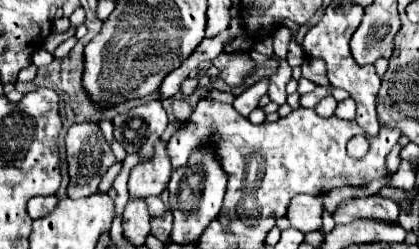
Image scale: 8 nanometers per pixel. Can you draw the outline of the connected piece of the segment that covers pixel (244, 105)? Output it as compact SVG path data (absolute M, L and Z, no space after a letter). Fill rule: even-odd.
M263 78L263 80L257 82L257 84L253 84L253 86L247 88L241 96L235 98L233 108L235 108L241 116L249 116L249 112L251 112L253 108L257 108L259 98L267 92L267 86L269 86L269 80L267 80L267 78Z

